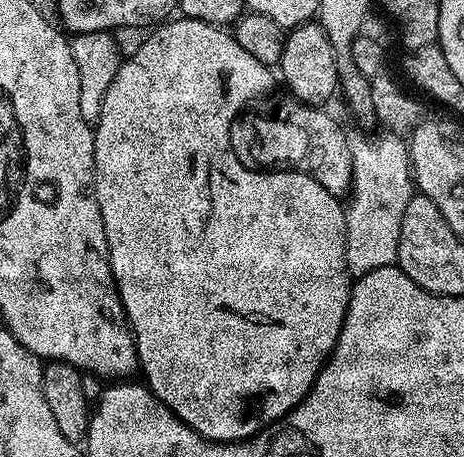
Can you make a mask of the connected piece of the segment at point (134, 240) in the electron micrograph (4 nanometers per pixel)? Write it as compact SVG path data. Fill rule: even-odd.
M185 16L175 20L168 20L148 32L152 33L136 47L135 54L128 61L126 58L120 64L105 91L100 119L93 126L95 194L101 207L101 223L105 223L111 274L127 316L127 324L135 337L139 369L144 377L142 380L152 395L161 399L165 407L172 409L190 429L207 440L246 441L268 425L280 421L290 409L302 403L315 376L335 349L353 284L347 272L347 214L340 198L331 197L321 183L305 172L260 171L244 164L233 148L235 116L239 113L239 105L245 104L251 93L257 92L259 84L266 79L268 66L253 59L253 55L249 55L249 51L245 51L245 47L241 47L241 43L237 43L235 36L226 28L206 25L203 21Z

